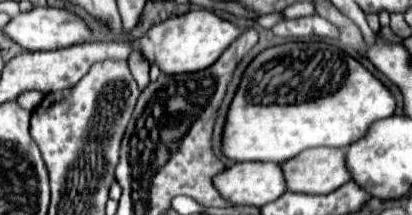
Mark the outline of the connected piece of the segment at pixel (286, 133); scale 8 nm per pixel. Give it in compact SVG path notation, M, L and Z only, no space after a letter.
M292 41L262 51L246 69L234 95L224 127L222 151L232 161L276 161L286 163L312 147L350 147L366 137L372 123L392 117L396 111L394 95L362 63L340 47L324 41Z

